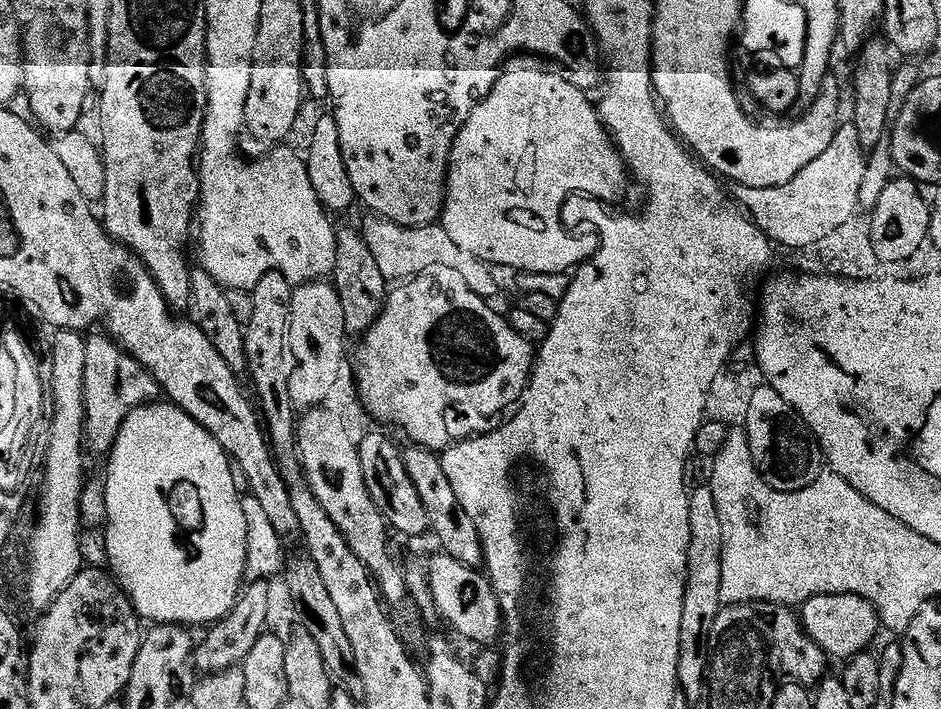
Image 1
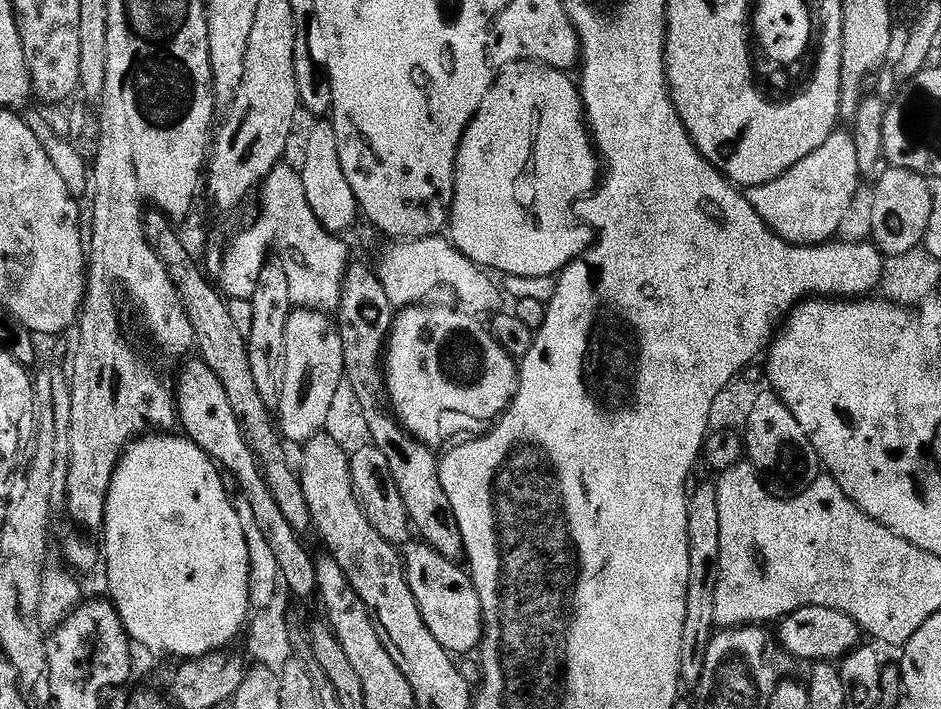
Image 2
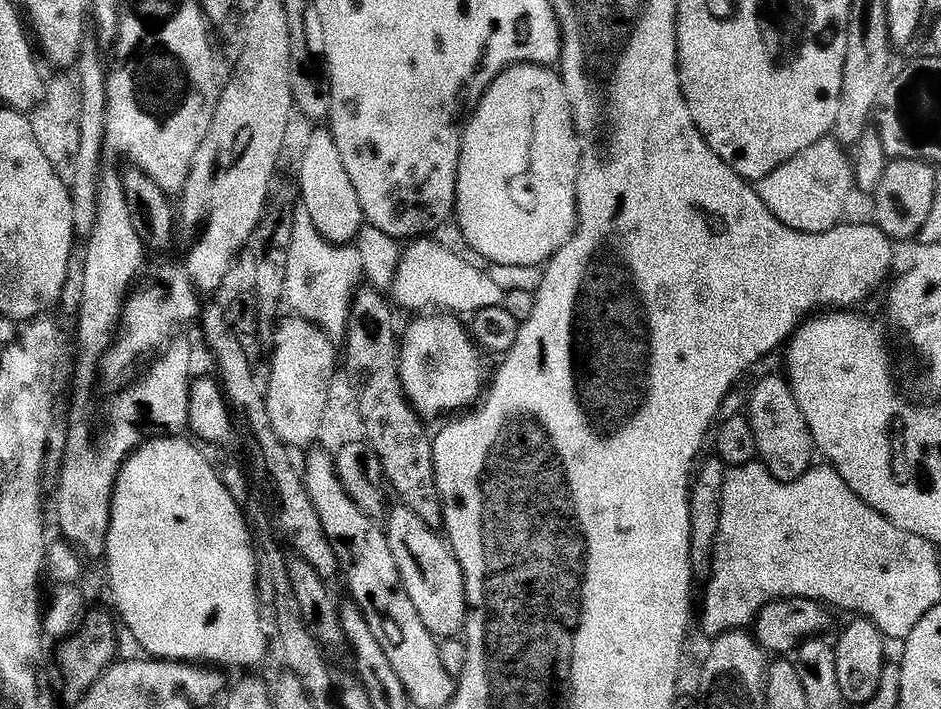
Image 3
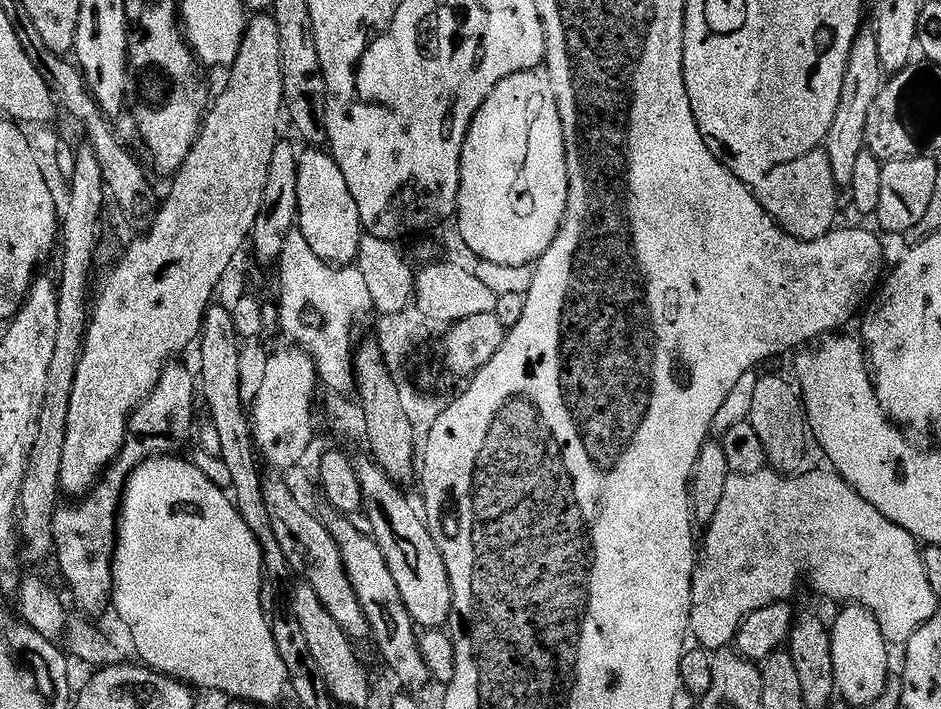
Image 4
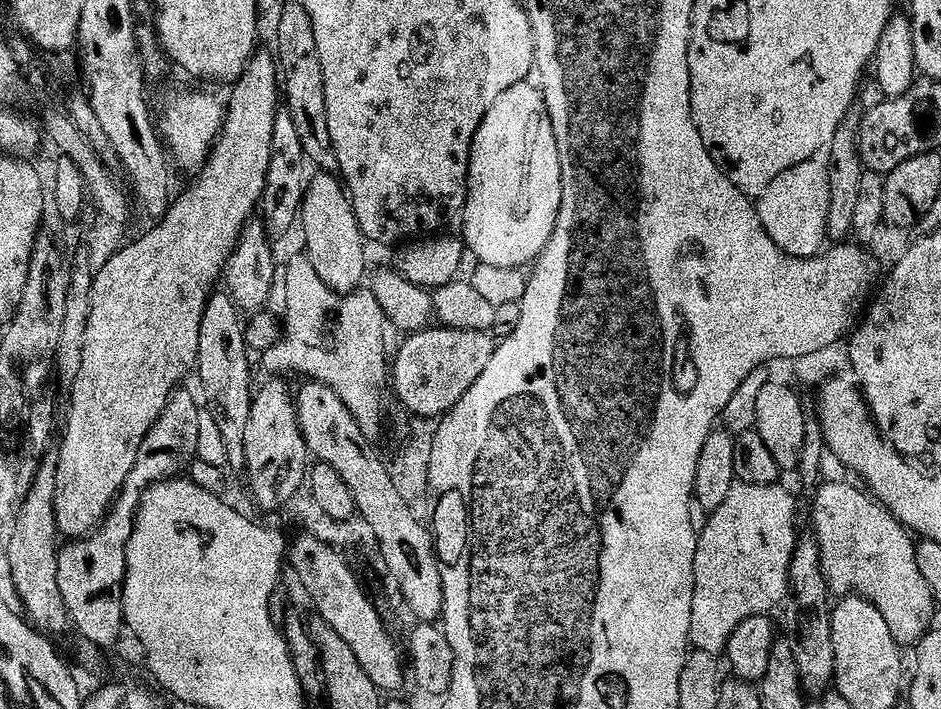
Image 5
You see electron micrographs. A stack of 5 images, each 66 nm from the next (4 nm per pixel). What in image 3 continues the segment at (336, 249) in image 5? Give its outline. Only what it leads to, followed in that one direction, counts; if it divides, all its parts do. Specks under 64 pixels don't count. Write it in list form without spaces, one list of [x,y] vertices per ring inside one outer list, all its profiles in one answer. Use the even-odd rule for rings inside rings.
[[[329,129],[314,131],[304,146],[300,156],[300,190],[305,215],[324,239],[337,246],[355,241],[364,225],[364,214]]]

